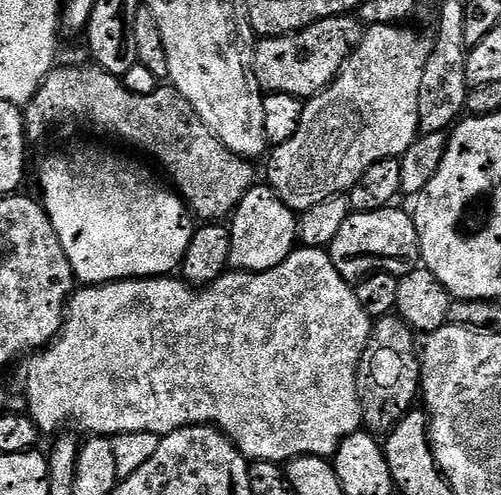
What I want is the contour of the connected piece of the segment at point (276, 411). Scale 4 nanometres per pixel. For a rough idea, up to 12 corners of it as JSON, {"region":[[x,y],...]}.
{"region":[[327,249],[84,286],[45,435],[211,424],[331,459],[372,335]]}

